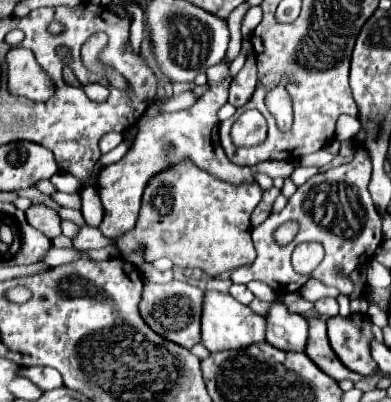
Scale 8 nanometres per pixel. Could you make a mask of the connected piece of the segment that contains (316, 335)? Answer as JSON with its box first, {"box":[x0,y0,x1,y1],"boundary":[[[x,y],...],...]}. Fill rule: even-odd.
{"box":[305,318,363,382],"boundary":[[[307,318],[307,322],[309,322],[309,338],[307,338],[307,344],[305,344],[305,352],[317,364],[317,368],[323,370],[327,376],[331,376],[335,382],[341,382],[341,380],[359,382],[363,376],[351,374],[351,370],[347,370],[339,362],[339,358],[335,358],[335,352],[331,350],[329,342],[327,342],[325,320]]]}

